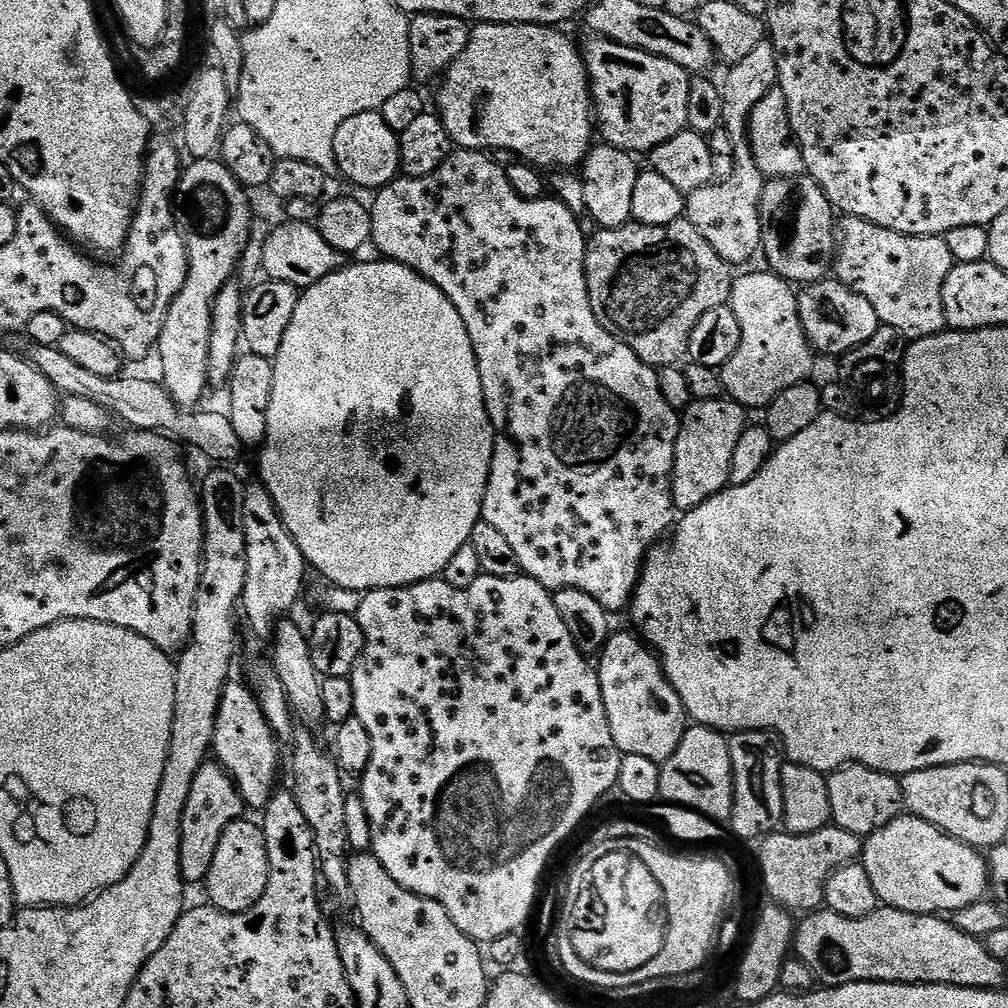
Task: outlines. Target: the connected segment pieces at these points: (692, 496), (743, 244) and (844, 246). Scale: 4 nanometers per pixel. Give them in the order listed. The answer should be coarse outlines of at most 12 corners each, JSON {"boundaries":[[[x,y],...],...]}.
{"boundaries":[[[731,398],[683,409],[672,467],[677,509],[729,487],[750,423]],[[764,39],[727,69],[722,127],[736,165],[687,193],[686,218],[739,266],[762,248],[766,183],[748,117],[778,84]],[[857,216],[838,224],[834,276],[881,324],[945,331],[943,236]]]}

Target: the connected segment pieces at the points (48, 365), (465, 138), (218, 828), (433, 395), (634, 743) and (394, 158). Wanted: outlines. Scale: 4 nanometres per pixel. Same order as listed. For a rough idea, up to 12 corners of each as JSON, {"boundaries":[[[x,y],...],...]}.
{"boundaries":[[[59,347],[31,364],[57,393],[96,402],[129,429],[170,435],[214,464],[244,451],[225,411],[182,410],[163,383],[98,378]],[[476,24],[439,81],[464,150],[583,165],[594,101],[578,44]],[[206,762],[182,814],[180,875],[207,881],[214,850],[245,815],[236,784]],[[300,292],[261,477],[361,594],[439,577],[496,445],[462,314]],[[635,631],[598,653],[621,754],[663,762],[686,731],[682,698]],[[379,111],[334,134],[340,176],[379,190],[401,175],[399,135]]]}

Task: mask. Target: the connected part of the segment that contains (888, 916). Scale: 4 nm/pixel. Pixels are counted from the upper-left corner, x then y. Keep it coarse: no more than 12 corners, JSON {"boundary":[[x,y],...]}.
{"boundary":[[816,910],[794,952],[821,985],[1003,989],[1005,961],[940,914]]}

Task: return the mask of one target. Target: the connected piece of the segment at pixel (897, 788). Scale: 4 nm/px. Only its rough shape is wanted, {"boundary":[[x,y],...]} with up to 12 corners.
{"boundary":[[865,764],[828,776],[831,823],[867,838],[905,811],[900,780]]}

